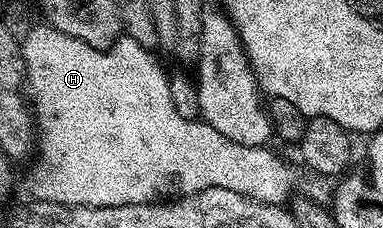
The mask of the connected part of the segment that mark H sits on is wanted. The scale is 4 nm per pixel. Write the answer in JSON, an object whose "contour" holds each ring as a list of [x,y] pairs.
{"contour":[[[47,22],[37,23],[30,34],[22,41],[24,50],[24,75],[26,88],[30,93],[31,103],[34,105],[36,127],[38,129],[38,147],[34,152],[36,166],[32,170],[32,192],[37,201],[49,200],[55,204],[75,204],[87,208],[109,208],[110,206],[122,206],[123,204],[150,204],[161,199],[163,192],[176,192],[172,194],[187,194],[201,192],[206,189],[234,190],[234,194],[242,194],[246,198],[254,198],[258,202],[267,204],[287,205],[297,191],[296,172],[280,156],[271,152],[271,147],[265,146],[238,146],[225,138],[214,126],[205,124],[203,119],[187,120],[182,118],[175,110],[174,100],[171,97],[169,85],[169,73],[164,73],[164,68],[152,57],[149,49],[138,46],[134,38],[121,35],[114,44],[103,48],[95,48],[81,40],[70,38],[70,34],[62,34],[62,30],[52,27]]]}

